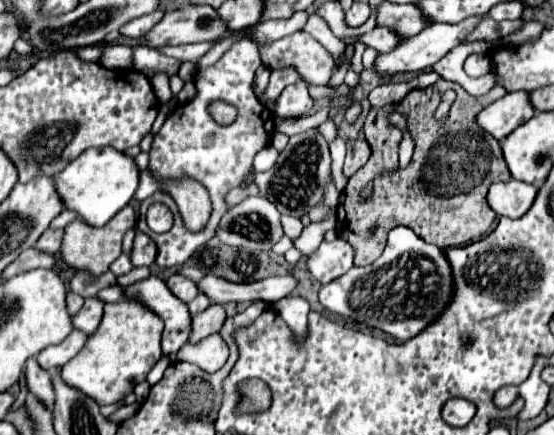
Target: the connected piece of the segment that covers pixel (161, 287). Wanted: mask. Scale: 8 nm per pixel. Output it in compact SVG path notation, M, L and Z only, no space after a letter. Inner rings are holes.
M150 276L146 280L140 280L132 286L124 288L124 296L128 300L140 300L150 312L156 312L156 316L164 322L164 334L162 334L162 350L164 354L172 354L180 350L190 336L190 316L184 302L176 300L168 286L156 278Z

